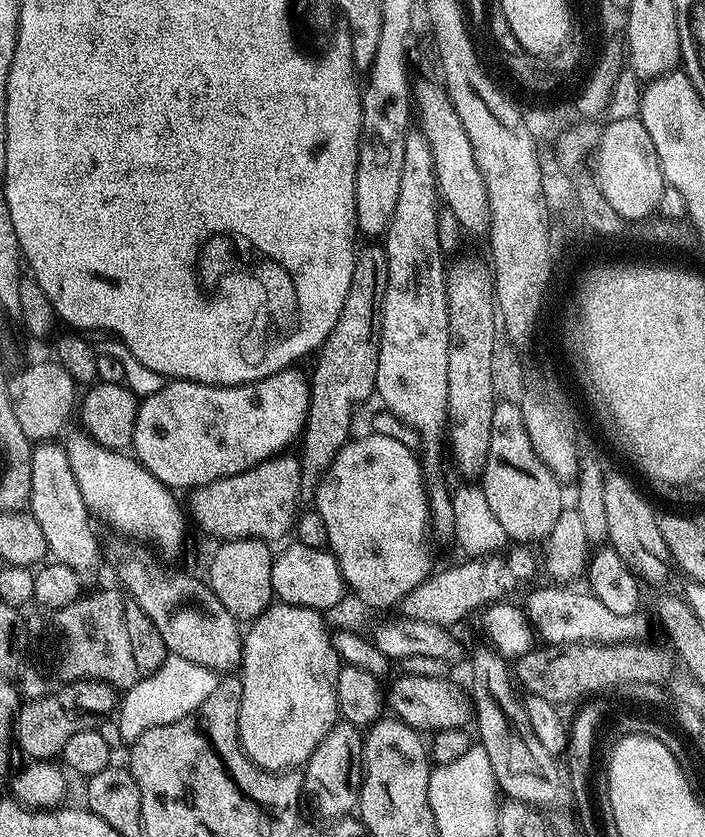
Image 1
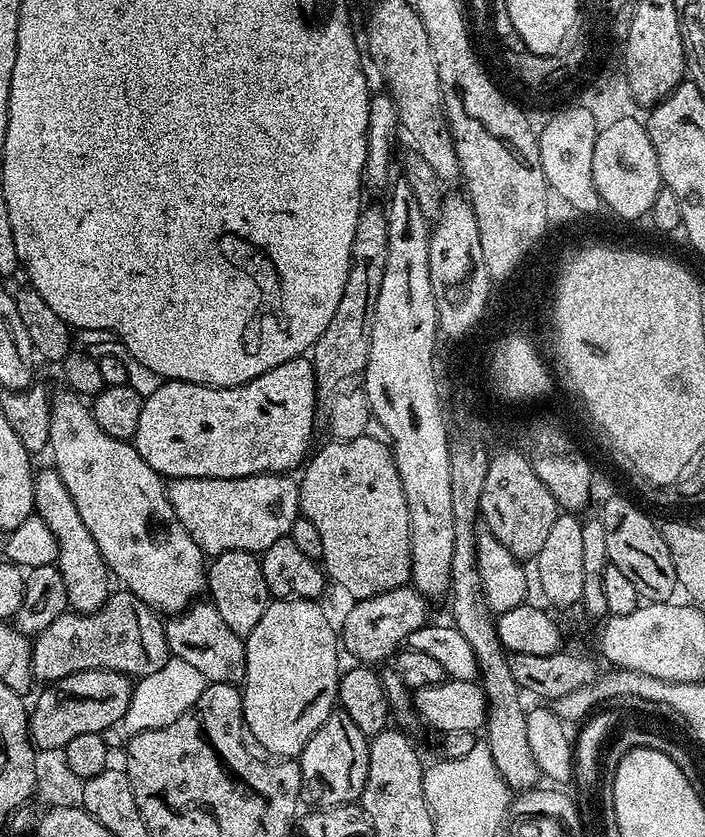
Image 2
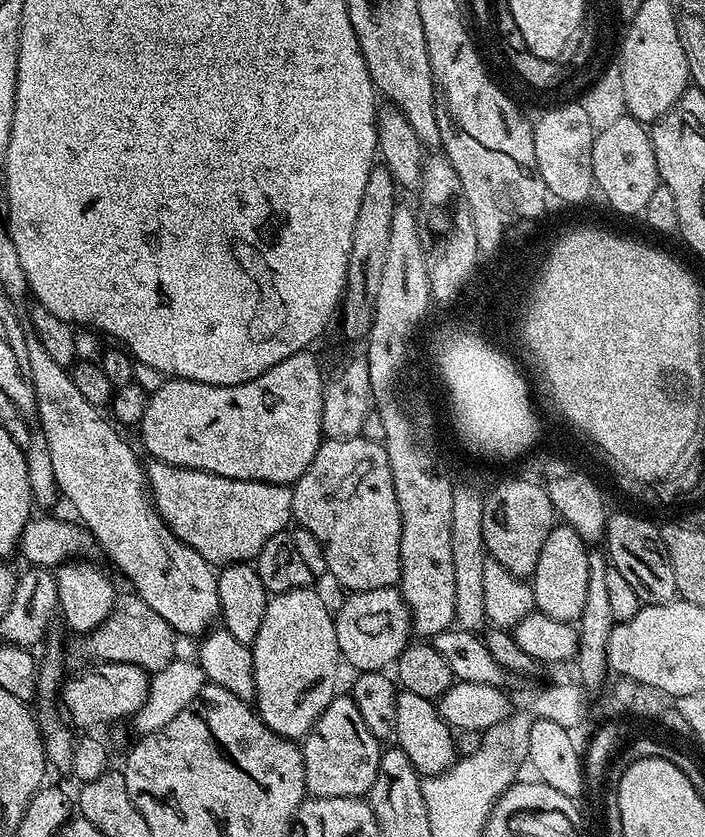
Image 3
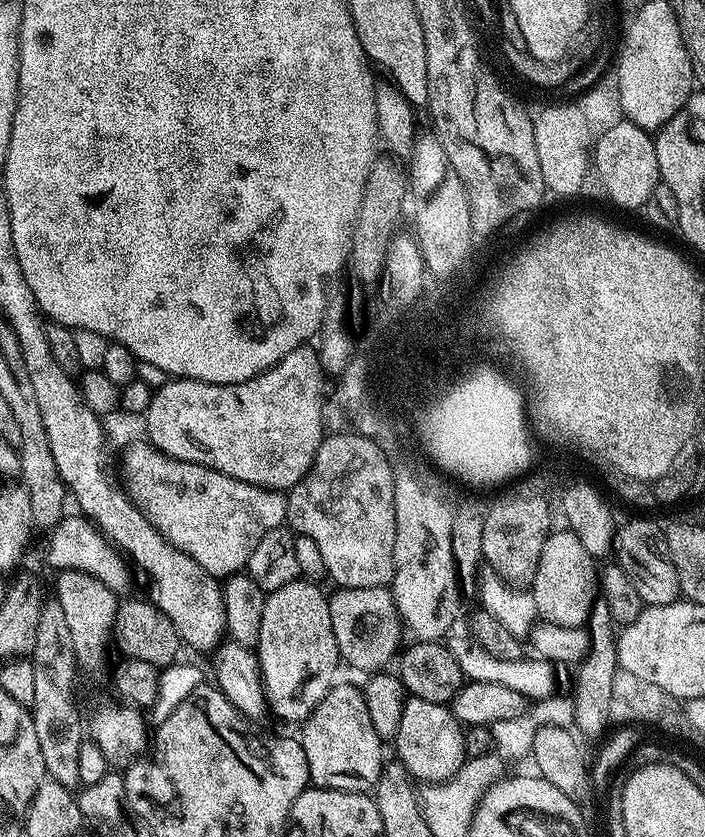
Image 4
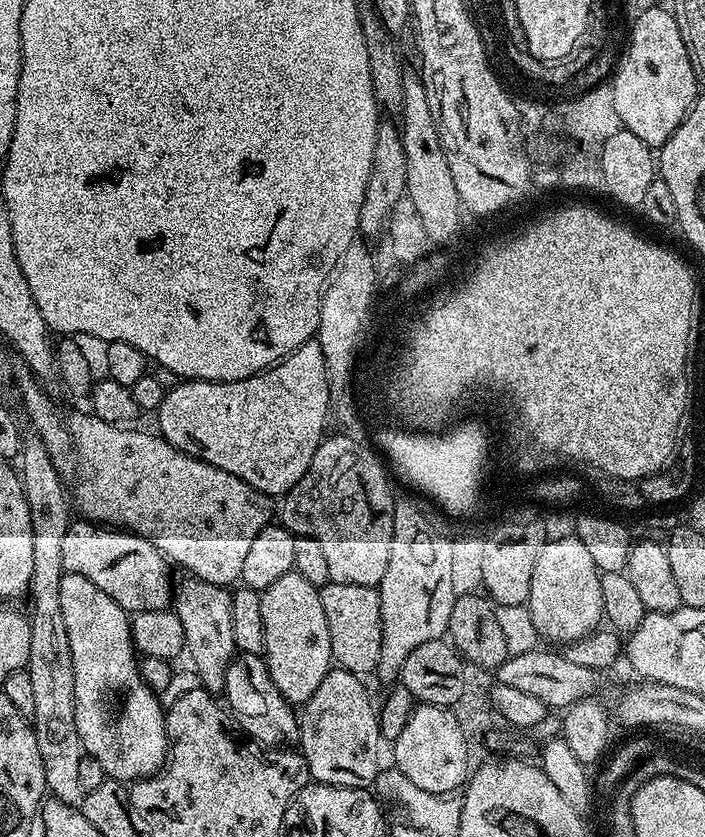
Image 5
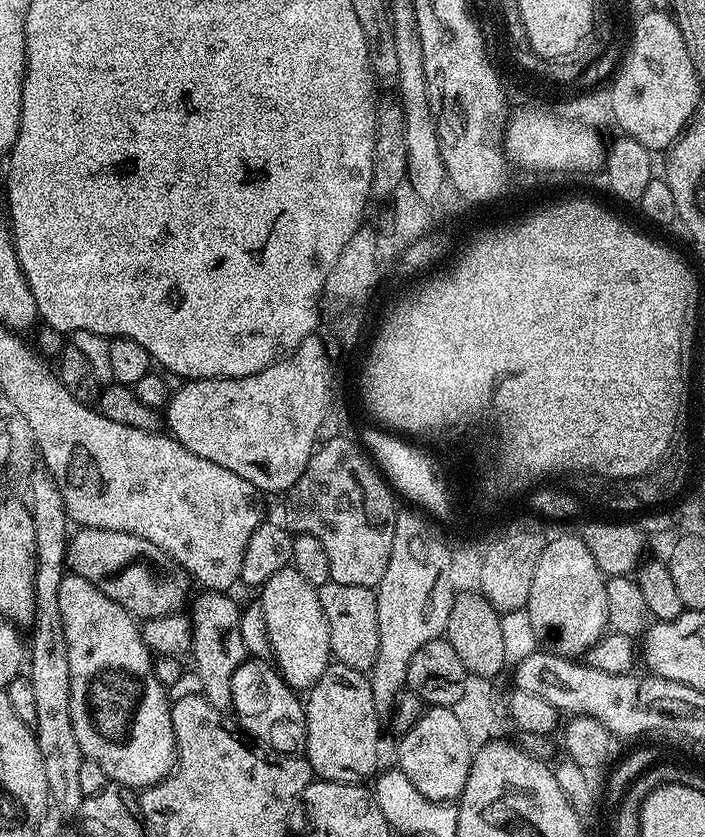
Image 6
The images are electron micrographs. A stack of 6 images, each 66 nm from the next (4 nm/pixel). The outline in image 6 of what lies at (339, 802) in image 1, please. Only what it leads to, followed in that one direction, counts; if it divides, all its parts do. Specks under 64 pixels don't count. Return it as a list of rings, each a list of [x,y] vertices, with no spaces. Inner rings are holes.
[[[329,663],[322,678],[307,689],[304,713],[308,731],[304,752],[308,765],[319,779],[359,784],[377,775],[382,717],[376,713],[372,681],[365,673],[345,664]]]

